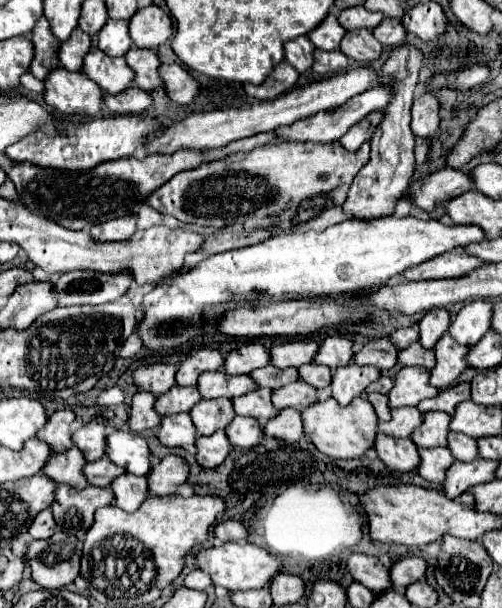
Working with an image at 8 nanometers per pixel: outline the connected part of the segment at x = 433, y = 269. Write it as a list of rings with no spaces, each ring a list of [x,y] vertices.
[[[450,251],[446,255],[438,255],[438,259],[430,259],[430,263],[422,263],[418,267],[412,267],[404,275],[410,281],[422,281],[422,279],[458,279],[462,275],[472,273],[478,267],[484,267],[486,263],[482,259],[476,259],[468,253],[456,253]]]

